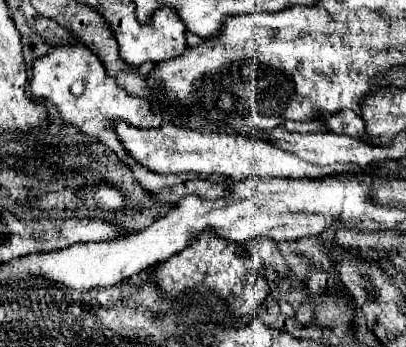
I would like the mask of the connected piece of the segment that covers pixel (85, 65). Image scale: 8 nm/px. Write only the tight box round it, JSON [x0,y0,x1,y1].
[29,44,193,192]

